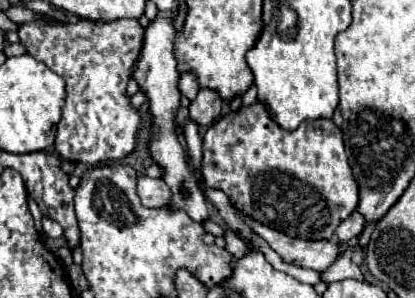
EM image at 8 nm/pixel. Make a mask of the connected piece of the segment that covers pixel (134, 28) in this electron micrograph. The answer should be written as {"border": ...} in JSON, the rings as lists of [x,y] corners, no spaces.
{"border":[[[36,18],[28,24],[20,24],[18,36],[30,56],[44,62],[66,82],[66,104],[56,128],[54,152],[64,160],[92,166],[128,156],[136,146],[140,116],[126,96],[126,84],[130,80],[126,62],[130,72],[144,42],[140,22],[122,18],[98,24],[92,20],[48,22],[46,18]]]}

